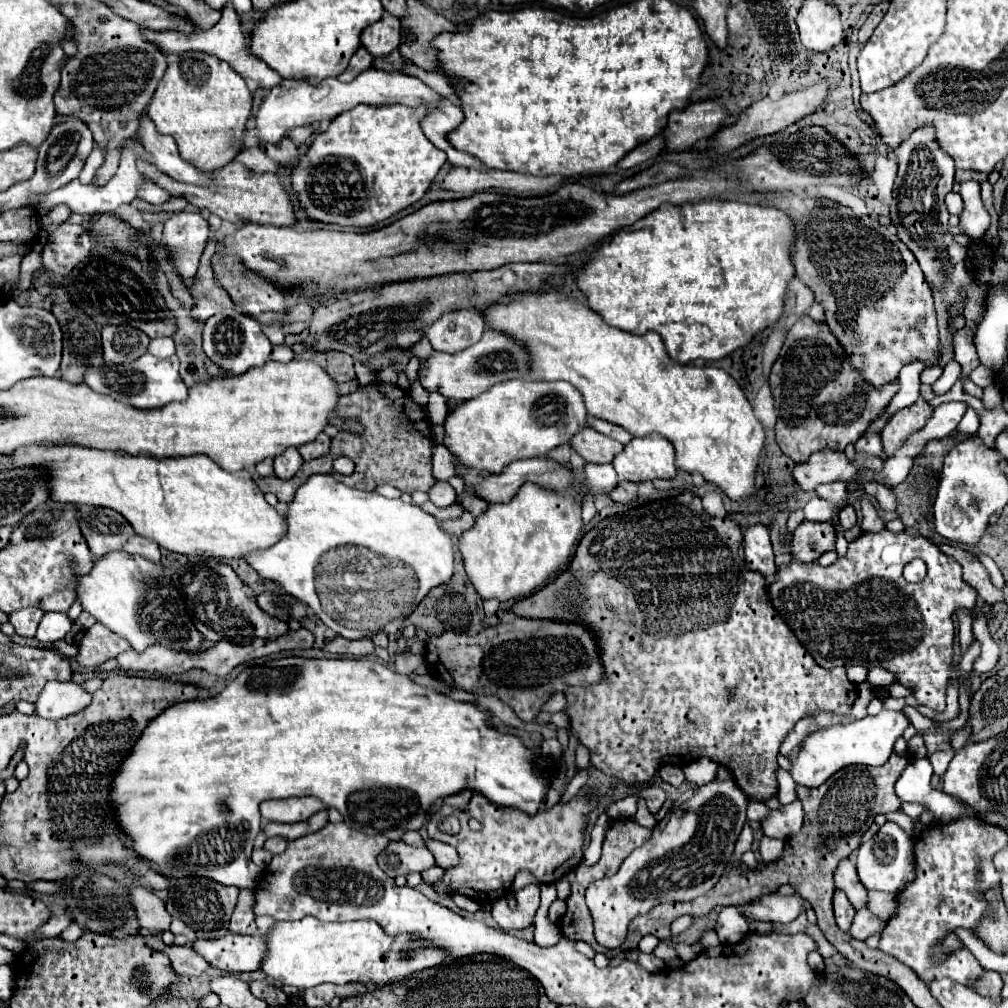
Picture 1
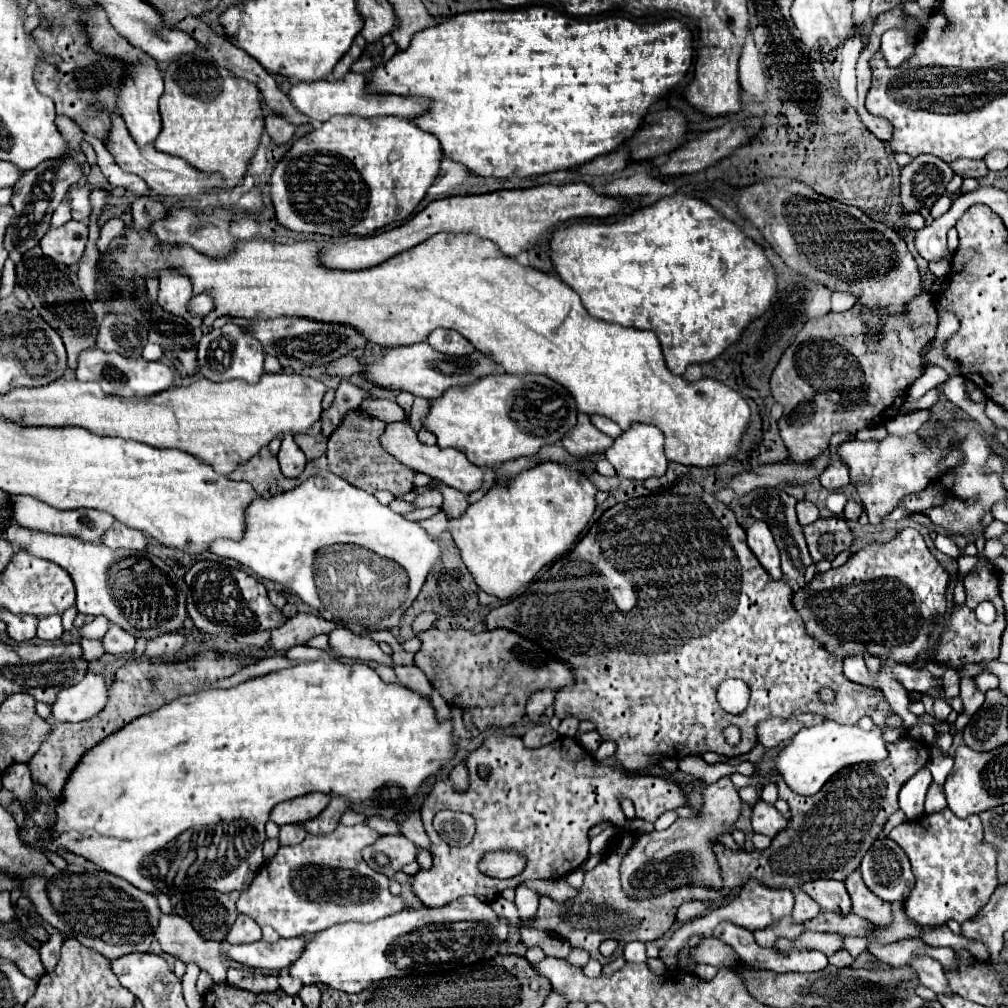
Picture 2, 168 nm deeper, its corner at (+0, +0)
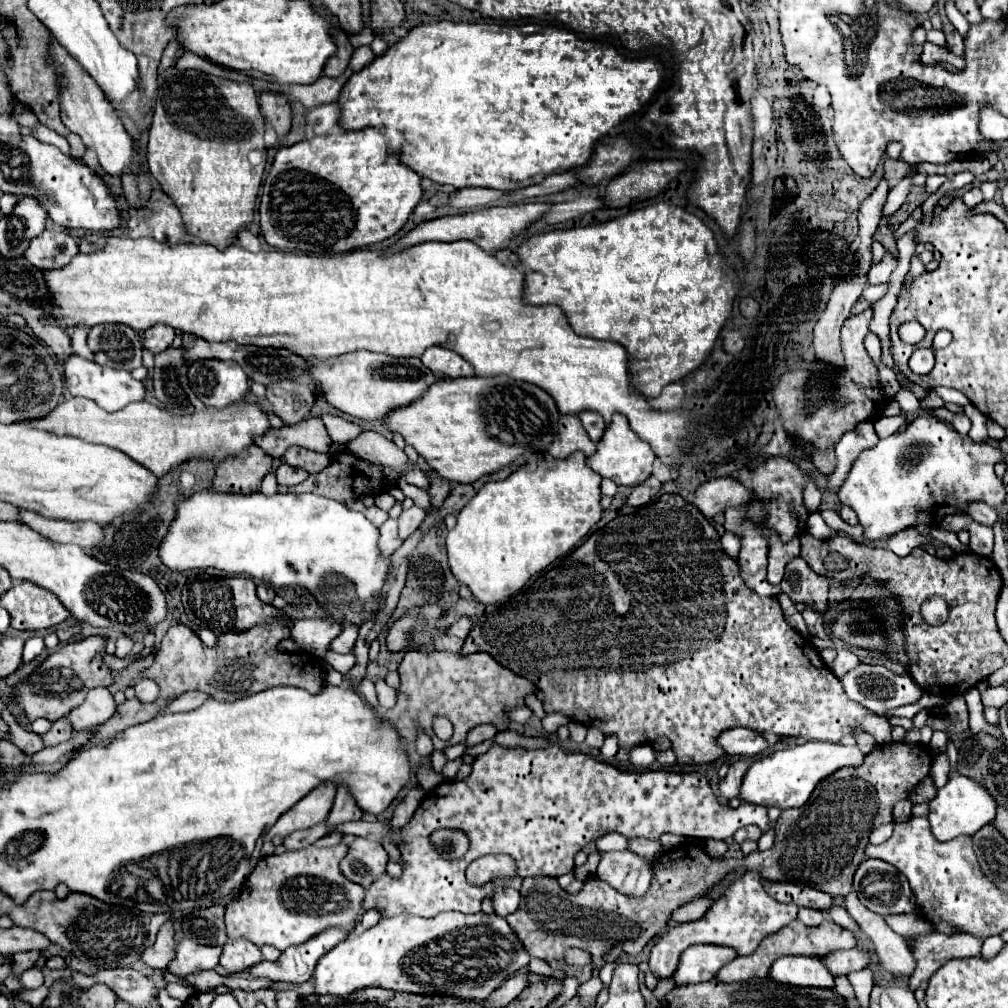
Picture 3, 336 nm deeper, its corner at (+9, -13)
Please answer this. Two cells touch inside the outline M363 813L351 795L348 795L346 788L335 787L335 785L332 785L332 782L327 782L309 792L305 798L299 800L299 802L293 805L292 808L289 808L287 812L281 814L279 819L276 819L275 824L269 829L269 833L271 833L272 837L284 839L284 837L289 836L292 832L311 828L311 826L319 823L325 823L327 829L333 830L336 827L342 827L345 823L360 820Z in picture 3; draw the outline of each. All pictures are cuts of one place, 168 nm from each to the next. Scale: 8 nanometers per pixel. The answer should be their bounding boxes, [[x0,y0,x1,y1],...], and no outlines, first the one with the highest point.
[[269,782,336,839],[324,787,363,830]]

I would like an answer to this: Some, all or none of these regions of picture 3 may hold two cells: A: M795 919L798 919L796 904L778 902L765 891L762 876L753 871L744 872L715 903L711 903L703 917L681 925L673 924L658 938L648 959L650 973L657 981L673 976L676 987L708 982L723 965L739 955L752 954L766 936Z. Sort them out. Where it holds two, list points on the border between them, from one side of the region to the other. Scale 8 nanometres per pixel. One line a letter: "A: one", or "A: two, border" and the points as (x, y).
A: two, border (739, 954), (728, 945), (693, 943), (679, 955), (676, 967), (672, 973), (673, 975)

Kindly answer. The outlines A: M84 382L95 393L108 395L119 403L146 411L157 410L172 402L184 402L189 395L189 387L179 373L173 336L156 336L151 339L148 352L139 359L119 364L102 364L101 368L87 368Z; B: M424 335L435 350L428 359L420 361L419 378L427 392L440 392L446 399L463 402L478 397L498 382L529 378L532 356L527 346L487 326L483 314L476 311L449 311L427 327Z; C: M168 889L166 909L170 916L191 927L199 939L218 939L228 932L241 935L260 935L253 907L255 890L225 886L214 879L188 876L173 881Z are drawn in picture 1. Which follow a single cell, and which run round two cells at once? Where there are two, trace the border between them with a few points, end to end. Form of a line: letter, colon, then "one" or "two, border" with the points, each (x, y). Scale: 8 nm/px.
A: two, border (148, 352), (158, 357), (174, 354)
B: two, border (487, 326), (478, 340), (462, 350), (455, 352), (435, 351)
C: two, border (241, 890), (238, 893), (228, 921), (229, 931)

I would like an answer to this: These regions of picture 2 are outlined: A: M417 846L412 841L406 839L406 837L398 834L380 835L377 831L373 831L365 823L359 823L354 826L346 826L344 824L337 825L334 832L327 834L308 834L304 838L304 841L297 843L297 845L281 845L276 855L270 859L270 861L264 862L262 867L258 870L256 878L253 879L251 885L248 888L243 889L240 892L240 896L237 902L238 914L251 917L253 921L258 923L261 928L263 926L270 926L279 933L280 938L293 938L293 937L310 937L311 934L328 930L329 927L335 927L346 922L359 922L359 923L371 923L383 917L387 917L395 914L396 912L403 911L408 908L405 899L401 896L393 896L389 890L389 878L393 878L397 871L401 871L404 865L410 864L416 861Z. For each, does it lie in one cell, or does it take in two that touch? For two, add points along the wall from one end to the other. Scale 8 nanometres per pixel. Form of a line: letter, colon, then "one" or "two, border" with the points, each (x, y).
A: two, border (381, 835), (368, 844), (360, 853), (363, 860), (371, 868), (388, 878)

